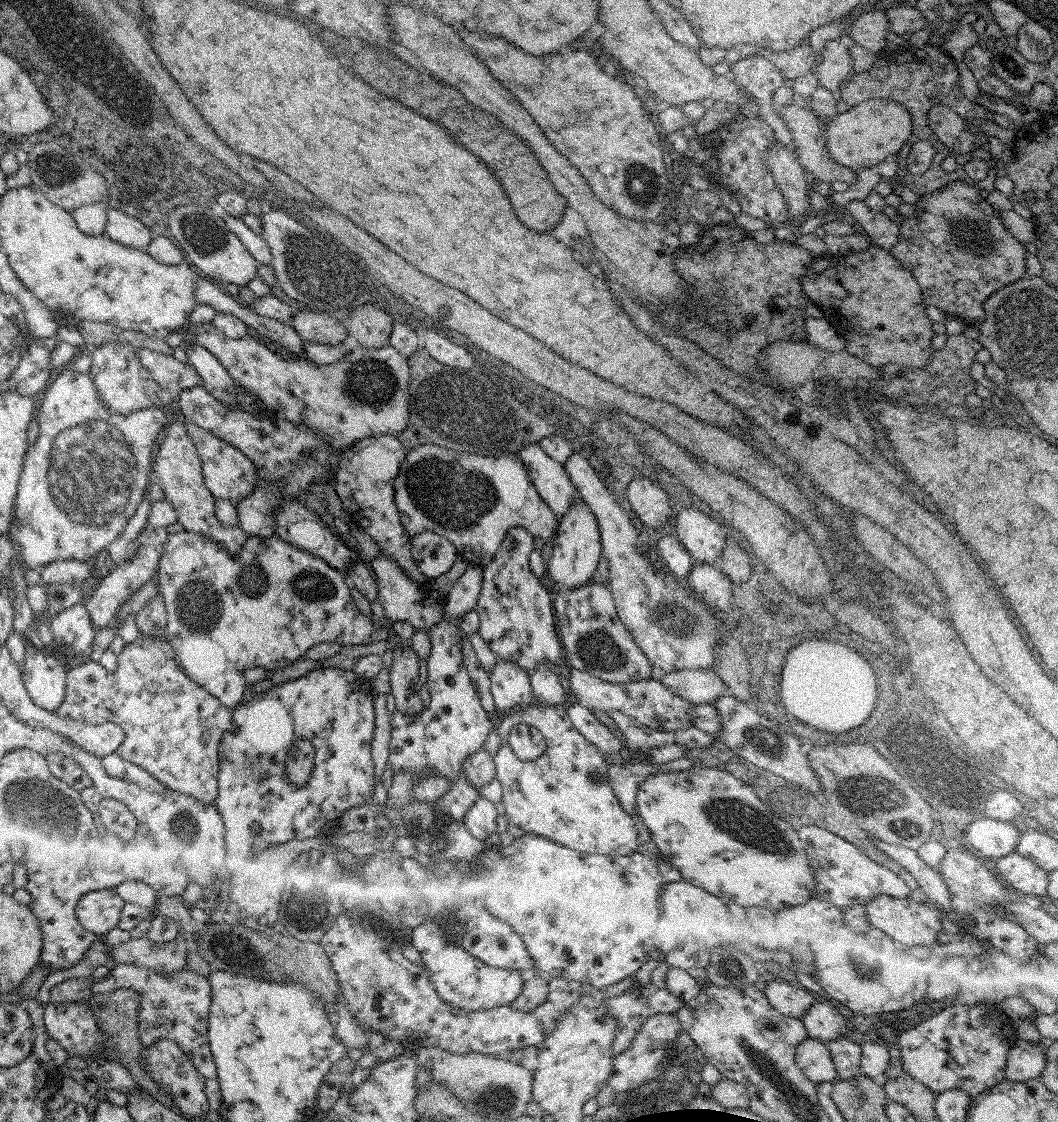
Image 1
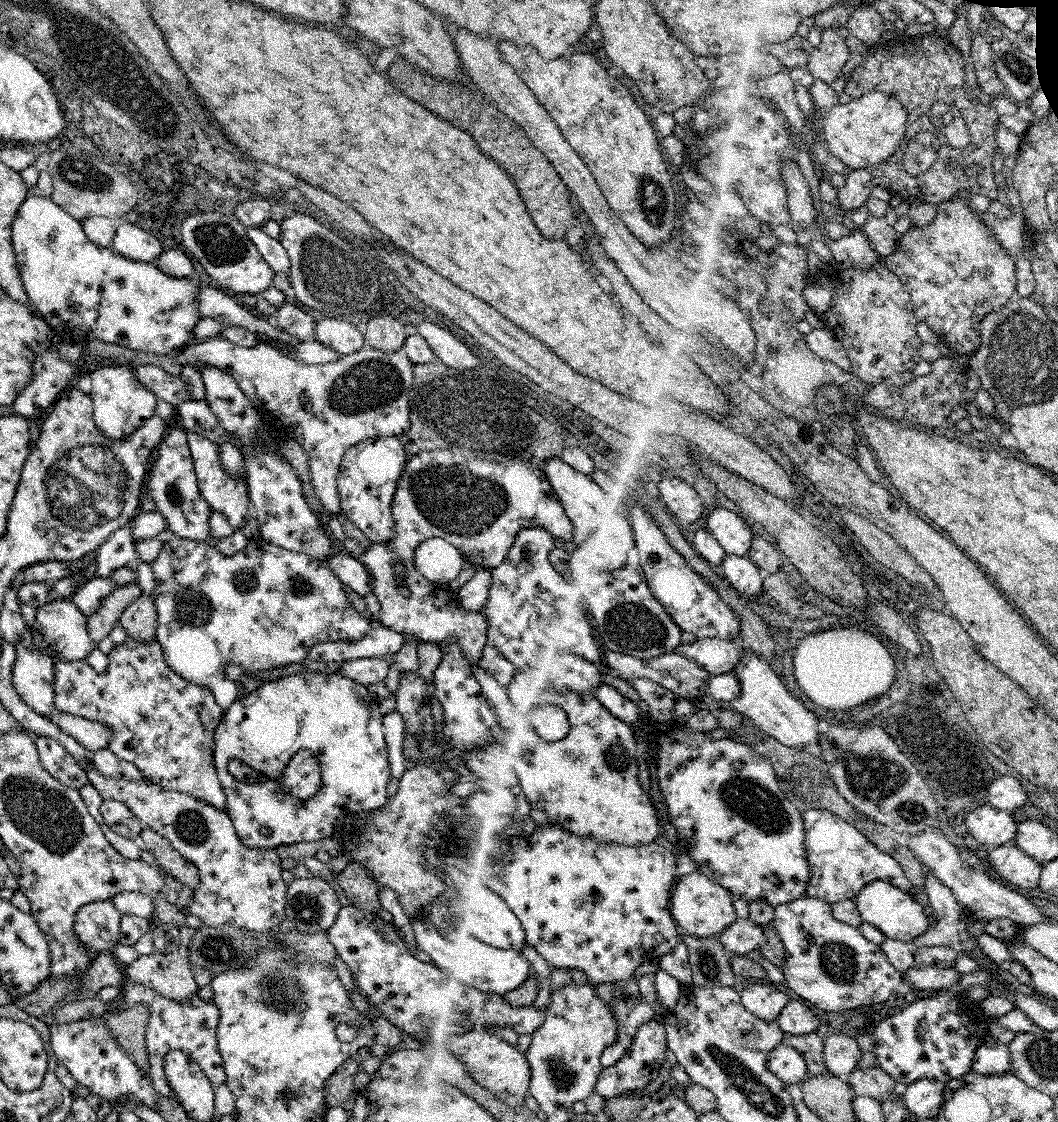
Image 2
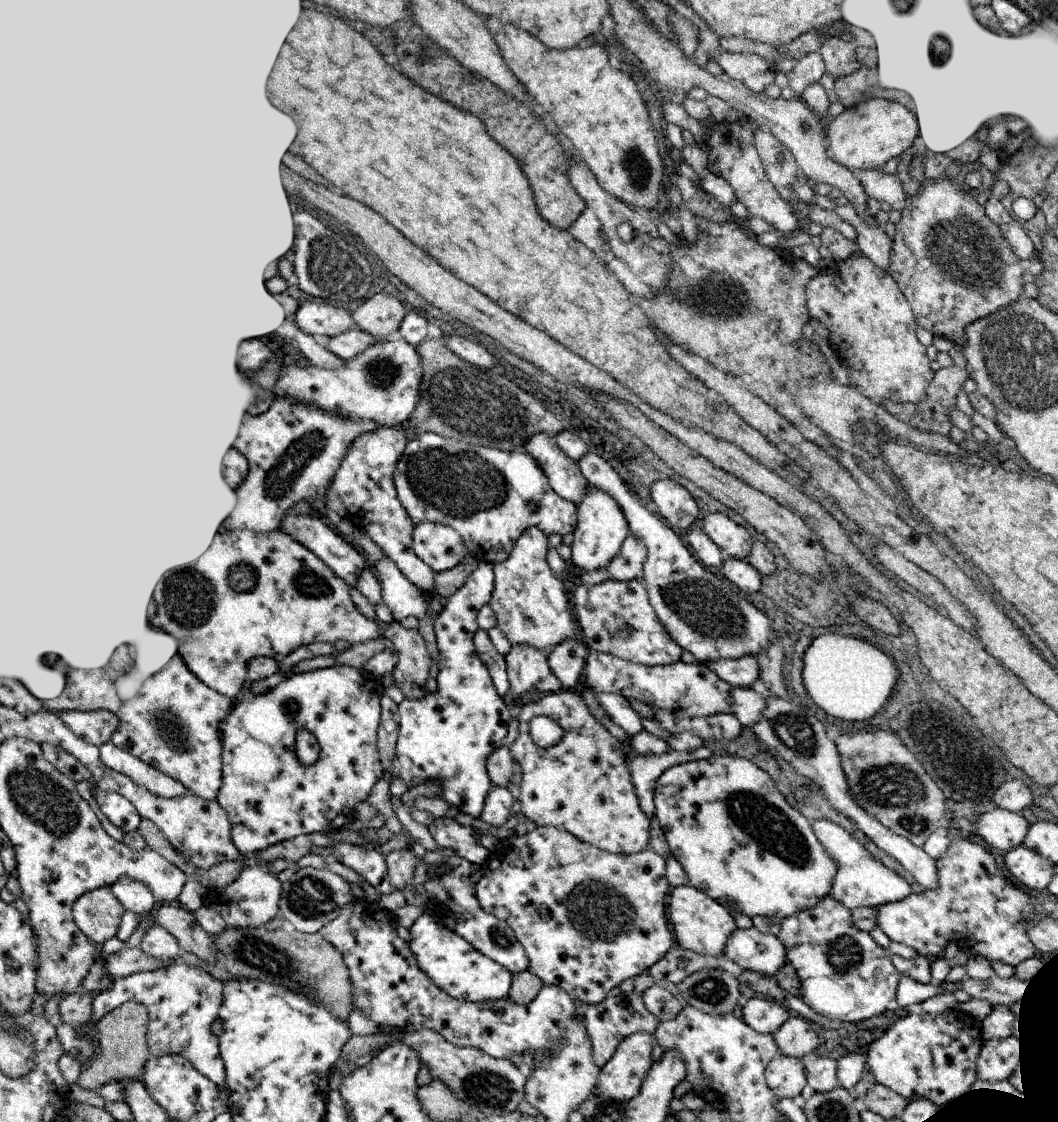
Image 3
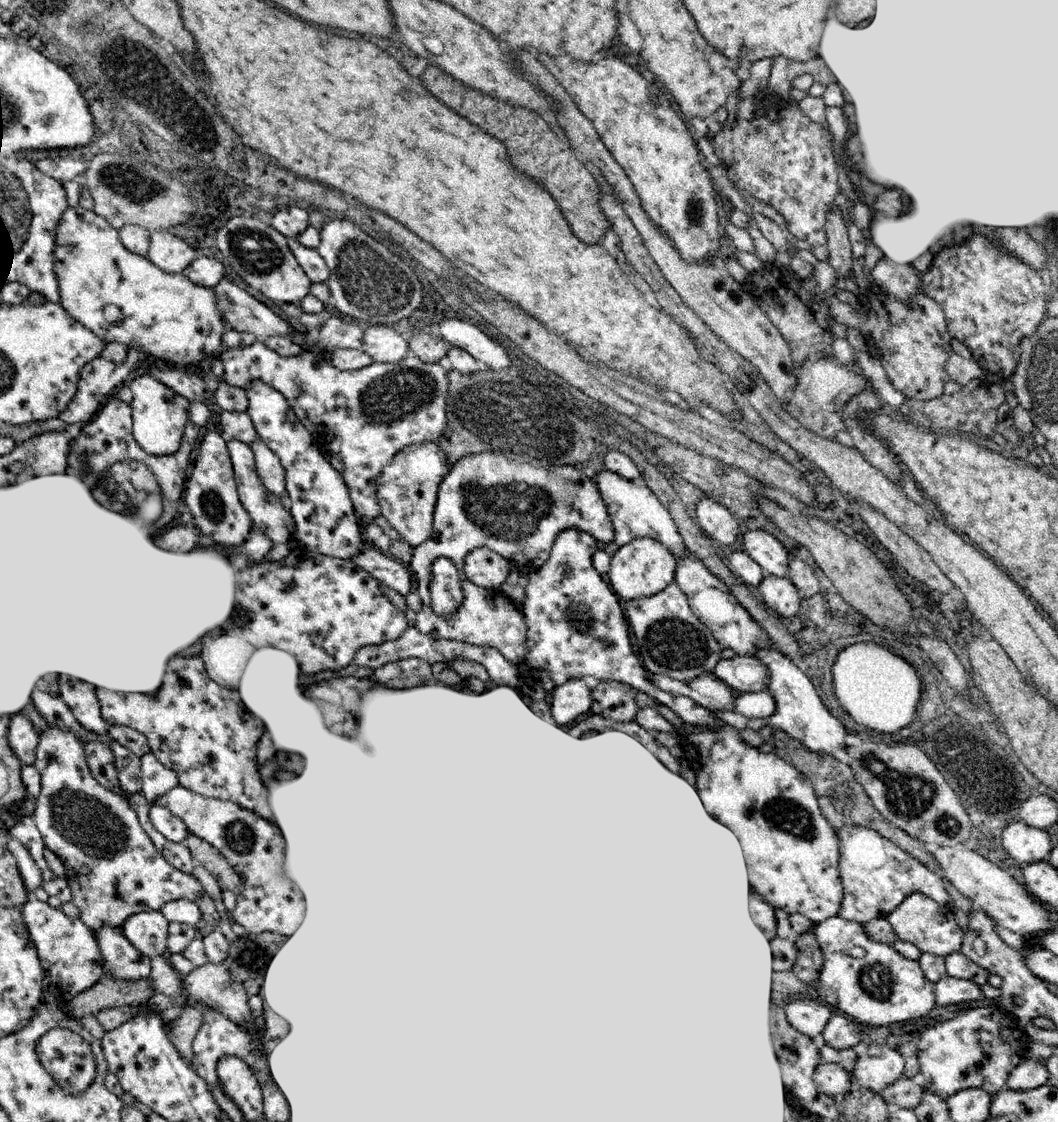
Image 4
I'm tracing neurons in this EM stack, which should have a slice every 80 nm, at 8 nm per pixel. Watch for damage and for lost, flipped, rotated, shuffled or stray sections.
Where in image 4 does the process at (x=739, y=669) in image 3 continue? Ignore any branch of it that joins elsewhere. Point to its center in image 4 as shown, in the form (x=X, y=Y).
(x=746, y=674)

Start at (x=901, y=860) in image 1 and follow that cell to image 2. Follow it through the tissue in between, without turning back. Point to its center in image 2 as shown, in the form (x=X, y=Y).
(x=952, y=930)

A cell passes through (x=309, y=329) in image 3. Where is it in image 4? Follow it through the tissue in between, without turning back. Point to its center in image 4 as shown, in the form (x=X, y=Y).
(x=385, y=346)

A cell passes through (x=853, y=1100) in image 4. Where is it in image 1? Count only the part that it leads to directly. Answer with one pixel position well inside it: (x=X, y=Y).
(x=862, y=1102)

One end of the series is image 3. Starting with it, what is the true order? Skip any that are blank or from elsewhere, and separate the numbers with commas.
3, 1, 2, 4

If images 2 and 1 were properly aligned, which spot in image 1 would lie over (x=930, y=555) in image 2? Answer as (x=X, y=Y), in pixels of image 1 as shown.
(x=926, y=547)

